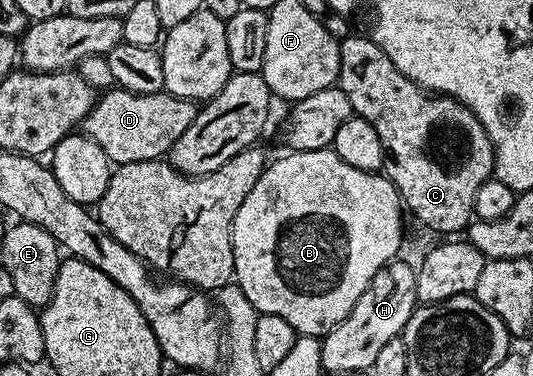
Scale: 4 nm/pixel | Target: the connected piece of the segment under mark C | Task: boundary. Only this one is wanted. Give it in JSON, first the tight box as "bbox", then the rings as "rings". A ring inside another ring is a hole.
{"bbox":[336,35,494,236],"rings":[[[350,35],[341,40],[340,73],[336,85],[344,97],[348,97],[354,114],[376,129],[389,159],[384,174],[394,183],[405,210],[409,214],[411,211],[428,230],[439,231],[442,234],[439,236],[453,236],[450,235],[453,231],[465,232],[474,215],[476,189],[494,174],[492,144],[477,117],[459,99],[431,93],[413,83],[396,69],[396,65],[392,65],[392,61],[388,61],[388,53],[367,36],[365,39],[362,35]]]}

